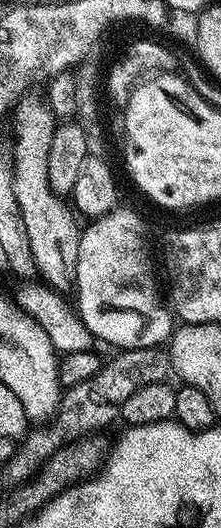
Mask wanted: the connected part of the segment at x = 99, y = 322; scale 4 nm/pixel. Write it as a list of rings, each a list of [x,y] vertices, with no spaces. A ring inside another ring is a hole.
[[[116,207],[104,217],[94,218],[91,225],[79,234],[77,251],[77,275],[74,292],[79,293],[77,308],[79,318],[84,321],[92,334],[107,345],[116,345],[116,350],[137,347],[159,347],[173,332],[173,313],[165,300],[165,293],[159,290],[159,277],[155,274],[155,261],[151,258],[151,245],[147,242],[147,225],[139,213],[131,209]]]

